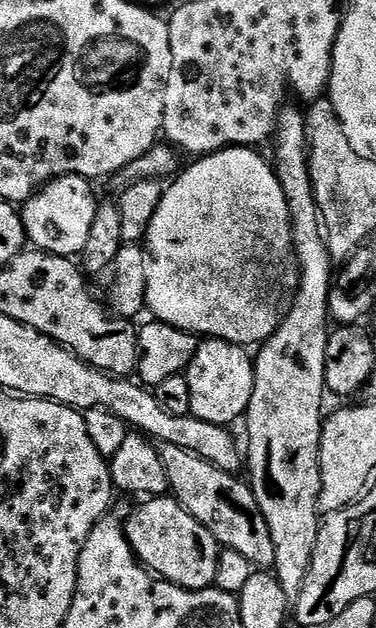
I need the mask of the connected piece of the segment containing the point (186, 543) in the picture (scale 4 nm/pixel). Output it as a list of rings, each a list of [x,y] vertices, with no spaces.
[[[149,498],[125,520],[125,533],[136,557],[149,572],[188,590],[211,588],[220,566],[221,546],[210,531],[181,507],[176,498]]]

